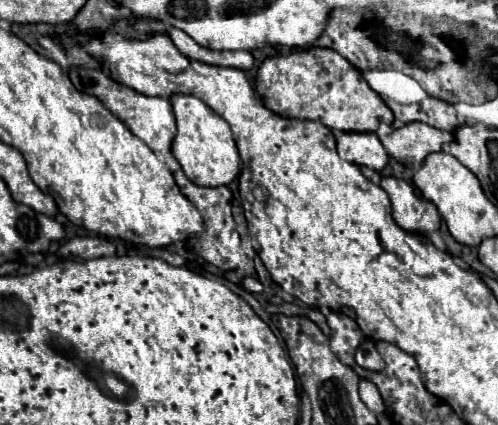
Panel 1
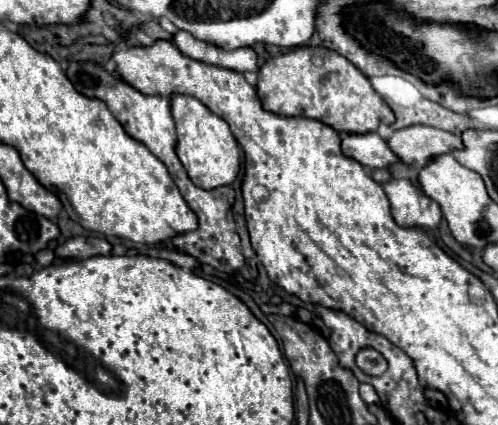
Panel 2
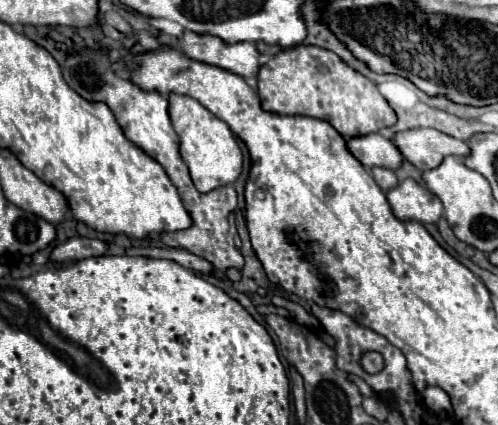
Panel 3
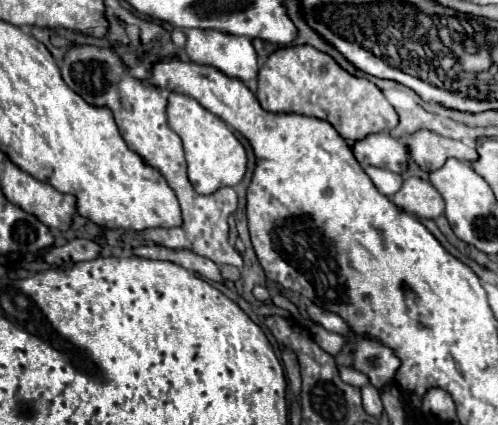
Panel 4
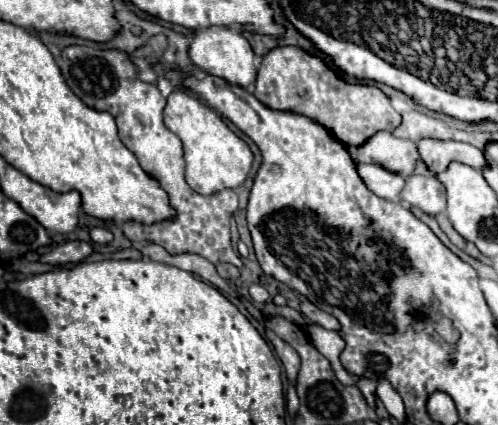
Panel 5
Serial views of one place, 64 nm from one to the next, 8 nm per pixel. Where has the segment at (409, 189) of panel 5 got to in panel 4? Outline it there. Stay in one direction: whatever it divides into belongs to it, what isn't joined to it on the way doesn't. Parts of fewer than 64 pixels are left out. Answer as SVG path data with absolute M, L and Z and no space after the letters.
M406 178L402 188L390 198L400 210L414 214L416 218L436 220L444 214L444 200L438 190L422 178Z

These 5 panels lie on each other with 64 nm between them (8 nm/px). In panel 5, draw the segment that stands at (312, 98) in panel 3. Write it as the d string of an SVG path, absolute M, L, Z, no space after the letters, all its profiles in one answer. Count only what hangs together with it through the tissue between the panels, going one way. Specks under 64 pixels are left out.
M278 46L264 56L258 70L254 96L272 110L292 110L324 124L352 150L376 132L392 132L400 124L400 114L392 108L382 90L372 84L346 82L346 78L322 56L310 54L298 46Z

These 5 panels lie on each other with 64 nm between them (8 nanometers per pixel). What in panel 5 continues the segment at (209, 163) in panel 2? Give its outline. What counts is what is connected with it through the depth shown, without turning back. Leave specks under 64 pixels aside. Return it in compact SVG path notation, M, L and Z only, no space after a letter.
M172 92L164 108L164 124L184 144L186 182L192 190L198 194L214 194L224 188L238 188L244 184L252 166L252 152L212 108L204 106L188 92Z

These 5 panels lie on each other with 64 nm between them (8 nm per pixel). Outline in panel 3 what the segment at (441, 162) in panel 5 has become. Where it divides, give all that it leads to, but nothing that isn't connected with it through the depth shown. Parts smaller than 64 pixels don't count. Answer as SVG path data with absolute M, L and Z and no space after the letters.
M412 128L398 132L394 136L394 144L400 154L422 172L436 168L444 160L444 156L468 154L466 142L456 140L434 128Z

